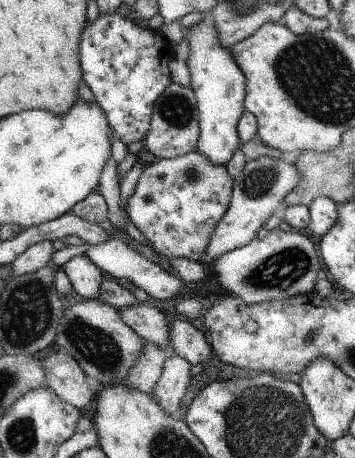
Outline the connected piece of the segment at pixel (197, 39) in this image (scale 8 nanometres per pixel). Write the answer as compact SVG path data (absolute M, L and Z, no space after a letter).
M206 16L192 27L182 27L182 35L188 42L186 60L190 71L190 88L197 99L200 133L195 151L204 155L214 165L226 165L236 149L241 147L237 125L245 111L246 75L234 61L230 47L222 47L216 37L214 19Z

